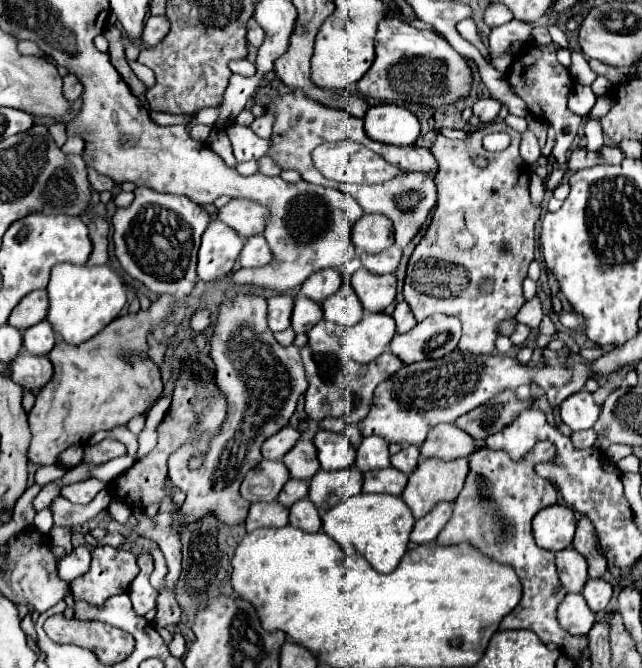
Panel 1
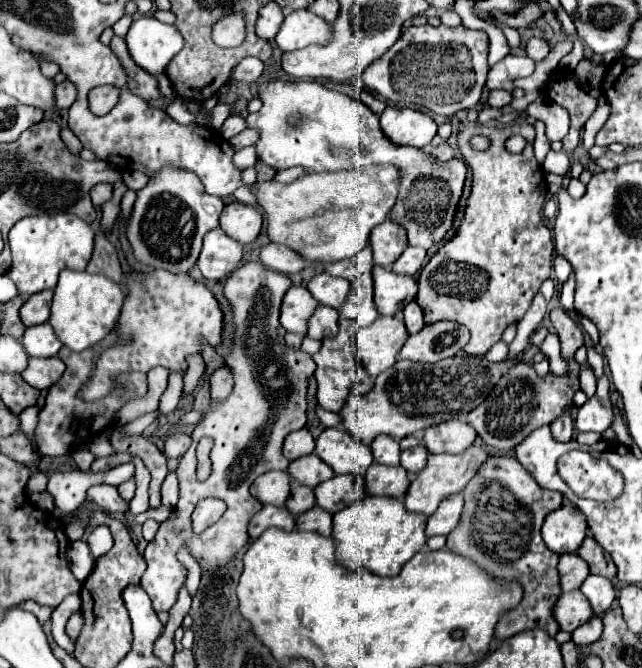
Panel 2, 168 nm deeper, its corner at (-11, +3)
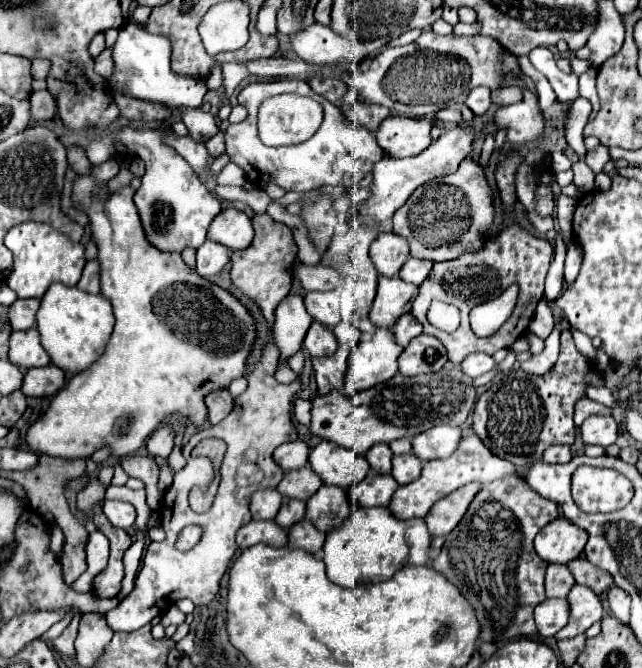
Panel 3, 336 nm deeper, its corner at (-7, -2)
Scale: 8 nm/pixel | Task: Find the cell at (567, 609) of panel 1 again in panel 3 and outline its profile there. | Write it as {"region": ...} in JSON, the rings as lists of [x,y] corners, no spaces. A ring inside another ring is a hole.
{"region":[[[546,599],[534,611],[538,633],[542,637],[554,637],[570,619],[570,605],[566,599]]]}

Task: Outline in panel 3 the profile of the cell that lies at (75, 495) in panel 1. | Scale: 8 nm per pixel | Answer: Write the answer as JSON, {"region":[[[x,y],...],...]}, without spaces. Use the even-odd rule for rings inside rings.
{"region":[[[104,501],[104,513],[110,519],[110,523],[120,529],[132,527],[134,519],[136,519],[134,507],[124,501]]]}

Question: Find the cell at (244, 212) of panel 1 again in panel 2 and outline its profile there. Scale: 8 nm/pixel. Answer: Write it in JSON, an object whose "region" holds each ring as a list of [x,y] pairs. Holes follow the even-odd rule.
{"region":[[[242,202],[226,204],[220,214],[220,228],[240,244],[250,244],[262,230],[262,214]]]}

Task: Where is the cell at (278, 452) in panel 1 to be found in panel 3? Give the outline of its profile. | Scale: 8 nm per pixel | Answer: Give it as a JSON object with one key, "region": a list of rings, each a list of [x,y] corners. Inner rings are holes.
{"region":[[[296,439],[292,443],[282,443],[274,451],[274,459],[284,471],[292,471],[292,469],[300,469],[308,463],[308,453],[310,453],[308,445],[300,439]]]}

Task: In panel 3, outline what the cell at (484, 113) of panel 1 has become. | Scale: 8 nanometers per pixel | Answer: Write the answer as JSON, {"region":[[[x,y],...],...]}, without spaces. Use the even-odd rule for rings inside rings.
{"region":[[[508,87],[508,89],[494,89],[492,91],[492,103],[498,105],[498,107],[504,107],[504,105],[510,105],[510,103],[516,103],[520,101],[522,93],[518,87]]]}

